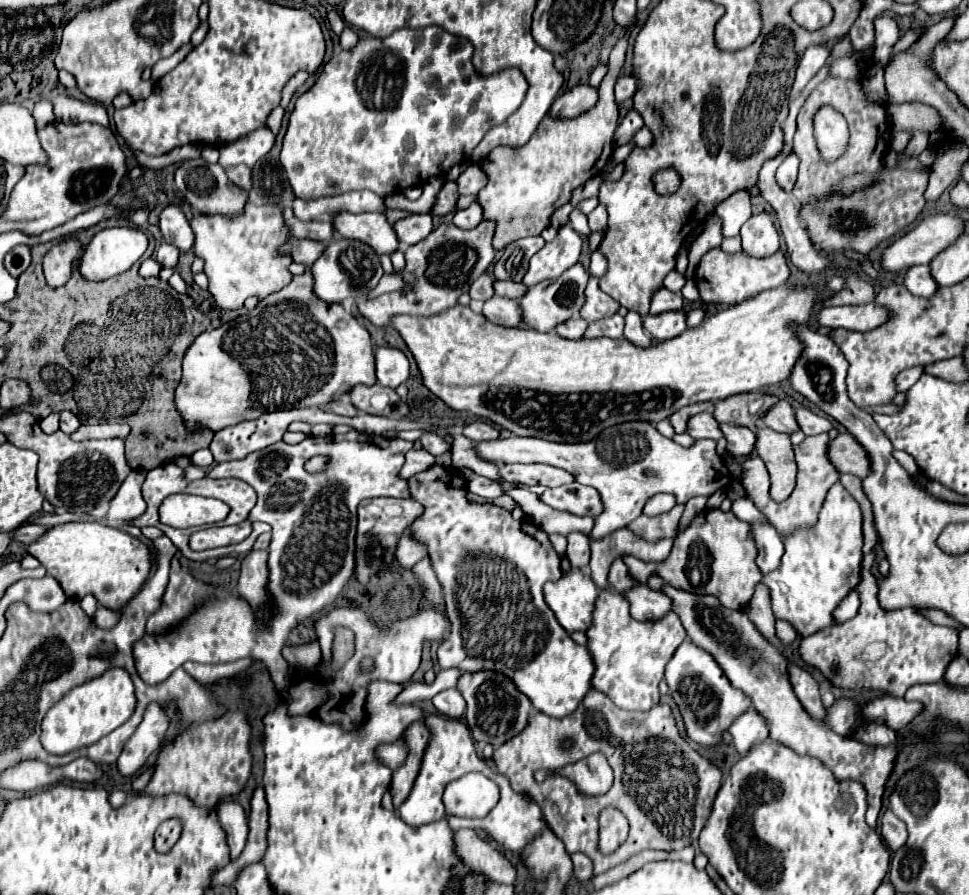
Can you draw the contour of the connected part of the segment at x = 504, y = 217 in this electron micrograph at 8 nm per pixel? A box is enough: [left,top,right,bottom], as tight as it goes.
[477,22,635,250]

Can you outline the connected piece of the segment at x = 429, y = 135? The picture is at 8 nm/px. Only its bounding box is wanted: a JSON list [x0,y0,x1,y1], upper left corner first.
[281,26,527,200]

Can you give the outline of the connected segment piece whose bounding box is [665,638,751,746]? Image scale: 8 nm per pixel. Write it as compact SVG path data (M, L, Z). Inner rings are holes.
M689 638L675 650L673 658L665 666L665 680L669 684L673 700L677 702L677 706L683 714L687 736L701 746L717 744L721 740L723 732L727 730L729 722L733 722L733 718L737 714L751 708L749 698L745 694L741 694L741 690L731 686L731 682L723 674L723 670L709 656L709 652L695 646Z

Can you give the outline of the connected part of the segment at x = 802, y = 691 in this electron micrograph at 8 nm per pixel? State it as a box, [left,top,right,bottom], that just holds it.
[791,664,827,718]

